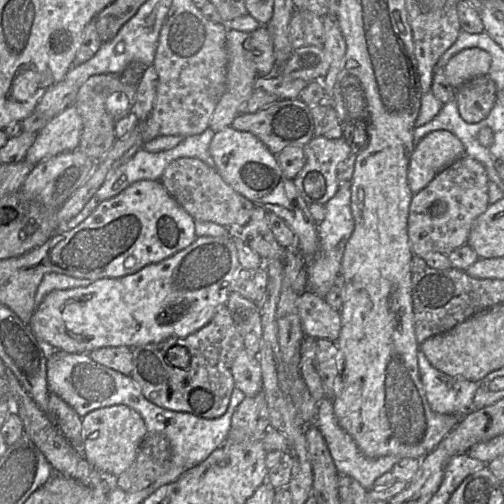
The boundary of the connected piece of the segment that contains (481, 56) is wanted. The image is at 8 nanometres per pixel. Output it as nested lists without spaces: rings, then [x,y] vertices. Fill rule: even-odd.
[[[479,48],[464,49],[452,56],[444,67],[449,84],[458,89],[473,78],[489,74],[491,56]]]

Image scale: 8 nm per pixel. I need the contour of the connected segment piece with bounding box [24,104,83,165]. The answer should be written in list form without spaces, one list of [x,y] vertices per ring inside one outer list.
[[[74,104],[50,119],[37,133],[24,160],[36,165],[46,159],[78,148],[82,132],[82,118]]]

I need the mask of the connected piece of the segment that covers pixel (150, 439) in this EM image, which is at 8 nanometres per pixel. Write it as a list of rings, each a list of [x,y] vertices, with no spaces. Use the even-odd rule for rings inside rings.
[[[148,432],[140,444],[136,460],[117,477],[117,487],[125,492],[147,488],[169,470],[171,457],[172,449],[167,437]]]

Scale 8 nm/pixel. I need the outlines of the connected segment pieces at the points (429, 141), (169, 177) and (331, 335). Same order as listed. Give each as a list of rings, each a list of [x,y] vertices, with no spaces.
[[[447,130],[427,134],[415,146],[408,166],[408,184],[416,194],[444,168],[465,155],[458,137]]]
[[[182,157],[172,161],[165,168],[160,182],[194,220],[215,222],[225,227],[243,225],[250,220],[256,206],[227,184],[214,167],[198,158]]]
[[[310,289],[299,295],[297,308],[305,336],[336,343],[341,329],[339,310],[332,308],[323,297]]]

